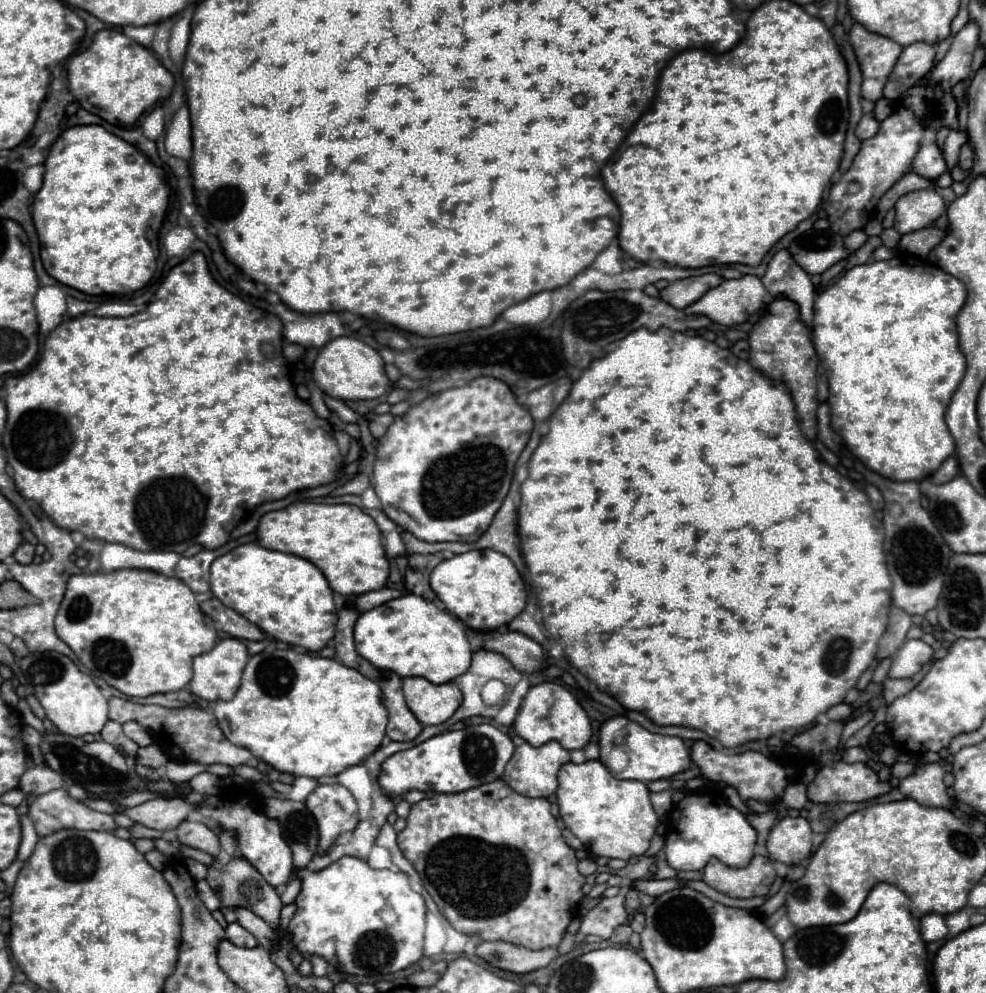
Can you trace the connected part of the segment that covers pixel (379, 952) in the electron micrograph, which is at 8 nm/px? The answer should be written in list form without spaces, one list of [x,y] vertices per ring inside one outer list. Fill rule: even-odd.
[[[342,857],[328,865],[322,871],[298,871],[302,879],[302,891],[296,897],[296,913],[288,925],[294,945],[306,955],[320,955],[334,967],[348,975],[386,975],[414,965],[422,957],[424,927],[426,927],[426,905],[424,897],[412,891],[408,875],[402,871],[390,869],[372,869],[366,861],[354,857]],[[362,953],[376,953],[378,965],[366,965],[366,959],[360,959]]]

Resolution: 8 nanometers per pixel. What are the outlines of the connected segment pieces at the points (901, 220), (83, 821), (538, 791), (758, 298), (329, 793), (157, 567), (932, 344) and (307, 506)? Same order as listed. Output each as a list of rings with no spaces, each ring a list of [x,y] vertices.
[[[927,188],[912,191],[910,195],[902,195],[902,199],[898,199],[894,209],[896,209],[894,229],[900,235],[904,235],[928,227],[932,221],[936,221],[946,212],[946,205],[934,188]]]
[[[56,789],[40,795],[30,803],[28,817],[32,819],[36,833],[46,837],[60,829],[94,829],[94,831],[114,831],[114,817],[108,813],[98,813],[78,799],[72,799],[66,789]]]
[[[550,741],[550,743],[544,743],[542,747],[532,747],[530,743],[522,743],[520,747],[516,747],[510,763],[504,769],[502,779],[514,791],[518,791],[520,795],[526,795],[526,797],[550,797],[558,787],[556,773],[568,761],[570,761],[570,753],[560,743]]]
[[[744,275],[710,289],[684,311],[688,315],[706,315],[722,325],[740,325],[762,307],[766,295],[768,291],[762,287],[760,277]]]
[[[340,783],[320,785],[306,799],[308,811],[318,825],[318,851],[324,853],[334,845],[336,837],[346,831],[354,831],[358,825],[358,805],[354,795]]]
[[[104,543],[100,553],[100,565],[102,571],[112,573],[80,573],[68,579],[66,595],[60,603],[54,621],[58,637],[76,653],[76,657],[94,677],[104,679],[110,687],[116,687],[128,697],[148,697],[154,693],[170,693],[184,689],[192,679],[192,659],[210,651],[216,645],[214,621],[200,611],[192,589],[186,587],[186,583],[182,583],[180,579],[166,577],[172,575],[172,569],[178,559],[180,555],[172,551],[144,553],[122,543]]]
[[[910,257],[856,265],[816,297],[812,343],[828,373],[832,429],[868,469],[888,479],[922,481],[954,453],[944,411],[966,371],[954,321],[964,301],[966,287],[962,281]]]
[[[296,501],[280,511],[266,513],[256,533],[262,547],[312,561],[324,573],[330,587],[344,597],[368,593],[386,585],[390,563],[380,541],[380,529],[376,521],[356,505]]]

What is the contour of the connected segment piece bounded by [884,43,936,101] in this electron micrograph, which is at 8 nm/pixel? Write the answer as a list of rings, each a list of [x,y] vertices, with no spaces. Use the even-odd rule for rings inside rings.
[[[912,43],[904,47],[884,87],[884,97],[890,101],[900,99],[910,87],[918,83],[922,75],[926,75],[932,69],[934,55],[936,55],[936,45],[930,45],[930,43]]]

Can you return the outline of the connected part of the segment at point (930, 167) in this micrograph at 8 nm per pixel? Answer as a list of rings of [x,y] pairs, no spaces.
[[[936,143],[922,145],[912,163],[912,171],[916,171],[918,175],[922,175],[930,181],[938,179],[946,171],[946,161],[944,161],[942,149]]]

